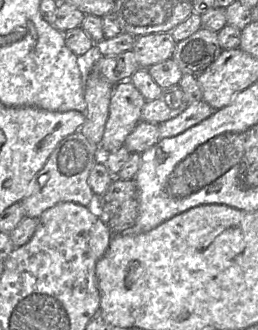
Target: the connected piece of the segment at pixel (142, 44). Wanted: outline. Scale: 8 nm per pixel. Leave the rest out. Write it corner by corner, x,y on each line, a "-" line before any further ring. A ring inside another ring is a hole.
171,33
138,36
132,51
141,68
148,68
172,57
176,42

